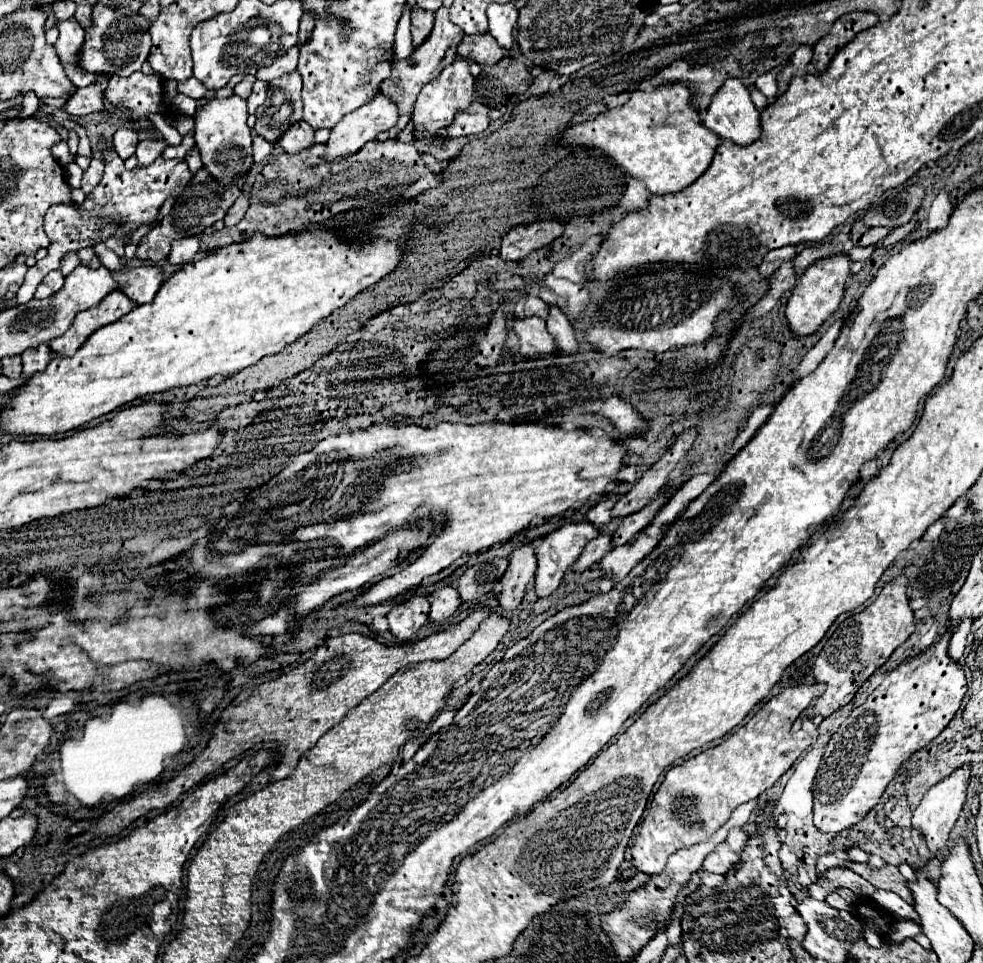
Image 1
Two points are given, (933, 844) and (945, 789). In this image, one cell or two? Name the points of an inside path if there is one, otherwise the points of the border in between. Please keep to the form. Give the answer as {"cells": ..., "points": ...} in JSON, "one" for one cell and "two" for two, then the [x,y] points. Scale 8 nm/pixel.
{"cells":"one","points":[[935,842],[942,816]]}

